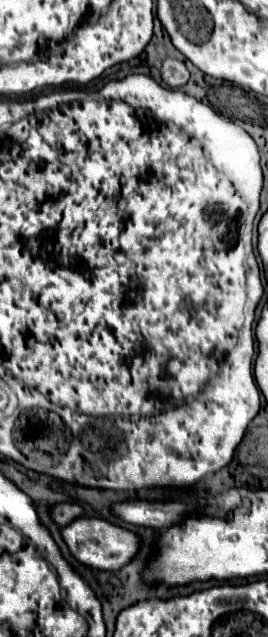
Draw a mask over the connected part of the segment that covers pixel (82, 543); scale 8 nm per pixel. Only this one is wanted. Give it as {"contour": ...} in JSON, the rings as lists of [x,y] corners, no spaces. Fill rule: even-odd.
{"contour":[[[78,517],[70,525],[62,527],[60,535],[70,549],[70,555],[76,561],[80,561],[82,565],[94,567],[94,569],[108,569],[108,571],[120,569],[126,563],[130,563],[138,551],[138,543],[140,543],[132,531],[112,525],[100,517]]]}

